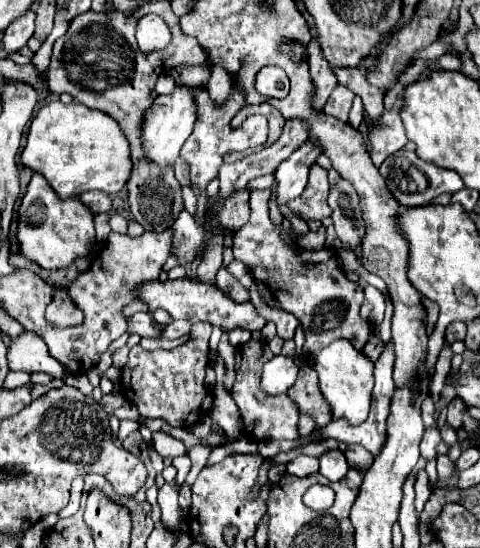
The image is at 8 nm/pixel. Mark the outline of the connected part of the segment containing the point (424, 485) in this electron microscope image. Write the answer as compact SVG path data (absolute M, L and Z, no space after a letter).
M420 471L418 475L418 481L416 481L416 515L420 517L422 509L424 509L424 503L428 501L430 497L430 489L428 489L428 475L426 471Z

